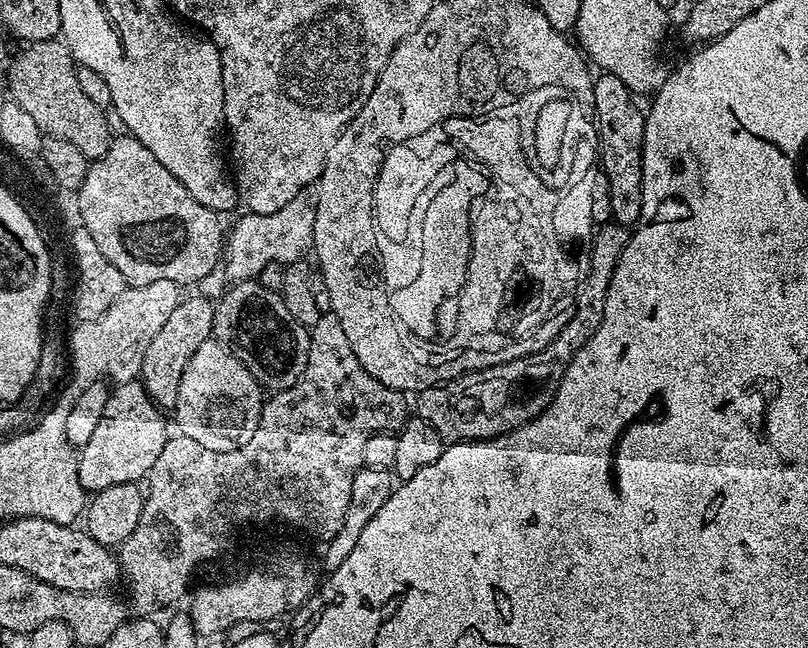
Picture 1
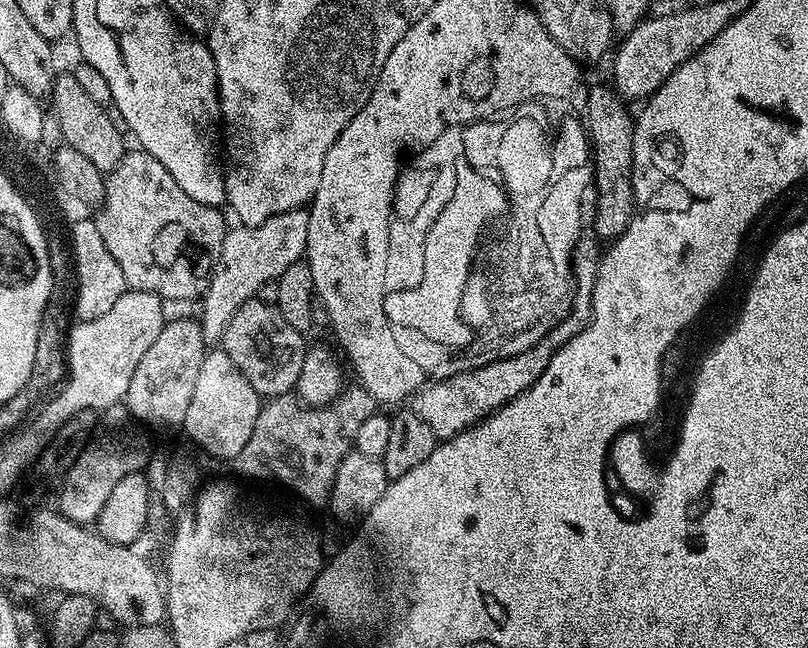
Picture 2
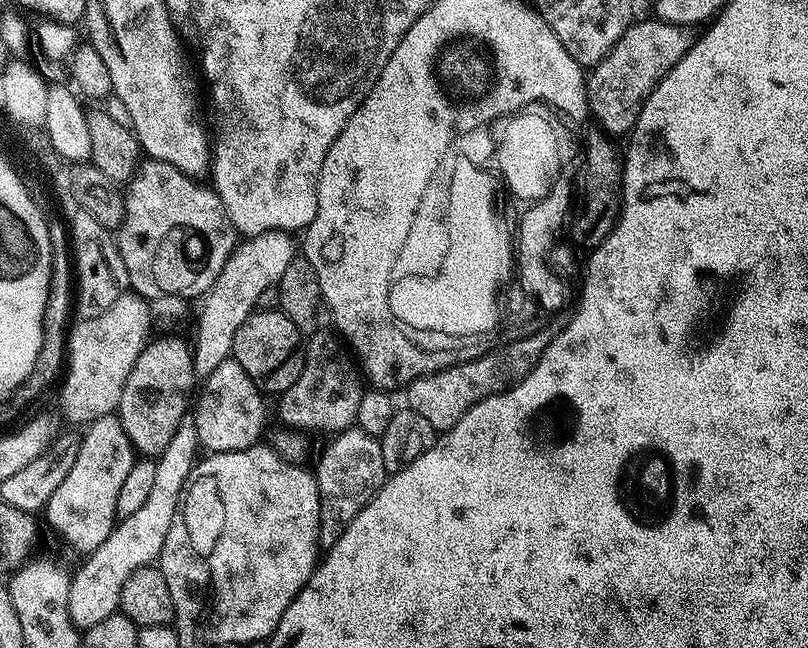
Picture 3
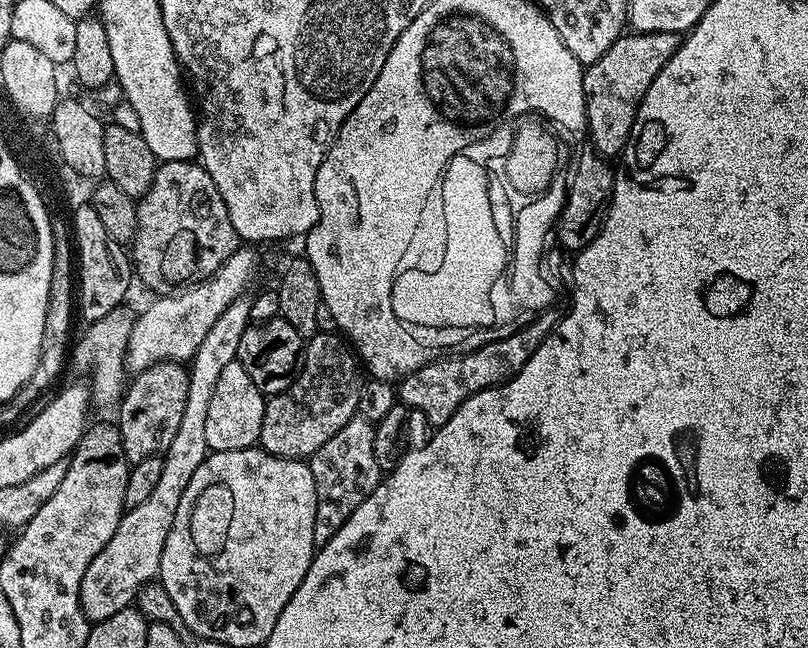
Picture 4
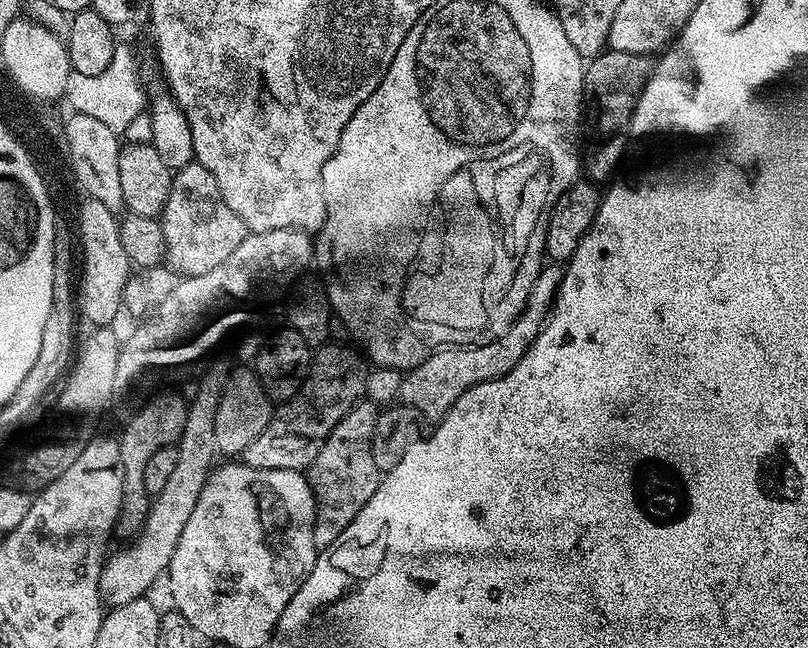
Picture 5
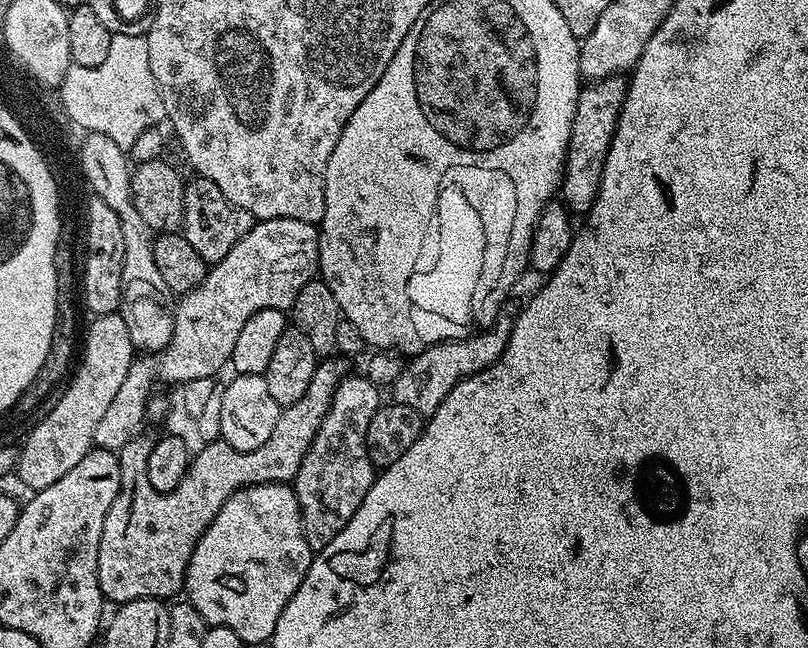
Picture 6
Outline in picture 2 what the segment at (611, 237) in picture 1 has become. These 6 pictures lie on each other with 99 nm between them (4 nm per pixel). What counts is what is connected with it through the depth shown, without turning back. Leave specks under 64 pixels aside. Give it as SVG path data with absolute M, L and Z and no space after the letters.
M592 234L581 235L570 253L570 267L576 293L572 299L572 308L566 314L566 318L562 318L562 322L558 322L558 326L554 326L543 338L534 342L534 346L530 346L518 354L495 360L486 366L469 367L445 380L425 383L424 387L411 397L411 411L416 412L418 418L422 418L422 422L426 422L426 426L430 426L430 430L434 430L434 434L441 441L445 441L451 436L457 436L459 432L465 432L467 428L480 421L478 418L472 418L476 414L476 408L480 408L480 406L488 408L490 402L504 400L504 398L500 398L500 394L504 394L504 392L512 392L513 400L527 388L532 388L534 382L538 382L538 378L542 378L546 366L550 366L550 358L554 358L560 345L570 342L570 338L582 334L582 330L586 330L586 326L592 321L592 295L594 294L594 282L598 278L601 255L601 241Z

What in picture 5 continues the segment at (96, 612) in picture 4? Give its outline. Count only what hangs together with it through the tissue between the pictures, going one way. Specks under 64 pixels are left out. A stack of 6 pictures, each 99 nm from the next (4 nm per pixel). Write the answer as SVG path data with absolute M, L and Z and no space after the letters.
M208 372L204 376L204 381L196 388L192 400L187 405L187 412L183 420L183 428L180 432L178 443L175 445L176 461L174 462L174 474L162 486L160 492L155 493L154 499L148 505L148 513L144 519L144 524L140 527L139 535L135 537L125 548L120 548L116 553L105 559L104 569L100 571L100 599L108 608L117 608L126 602L134 602L145 595L144 592L156 579L163 577L168 570L168 563L174 554L174 546L178 546L178 538L182 538L182 526L186 526L187 519L190 518L191 511L194 510L194 502L198 502L198 494L202 492L202 486L208 481L208 474L217 463L218 449L214 438L214 418L218 414L218 402L220 393L224 391L226 383L225 373Z

